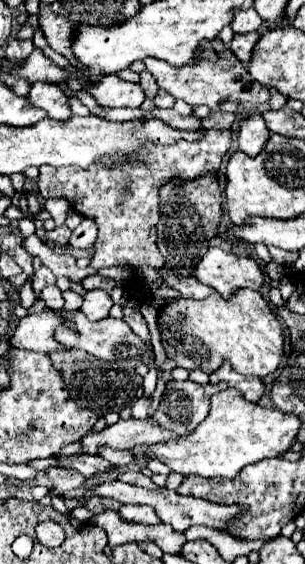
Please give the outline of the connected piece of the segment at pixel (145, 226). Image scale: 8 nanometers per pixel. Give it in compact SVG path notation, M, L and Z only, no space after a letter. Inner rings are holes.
M209 129L203 133L205 139L193 143L179 141L171 147L149 145L149 153L145 153L145 161L139 167L113 165L105 169L103 165L93 165L93 169L87 171L77 167L39 167L39 195L43 199L67 199L77 213L95 221L99 237L95 241L95 257L91 261L93 269L125 263L133 269L143 265L159 269L163 267L163 257L157 249L159 189L165 185L165 181L193 181L207 173L219 173L219 165L231 149L229 129ZM131 181L137 181L137 195L127 195Z

